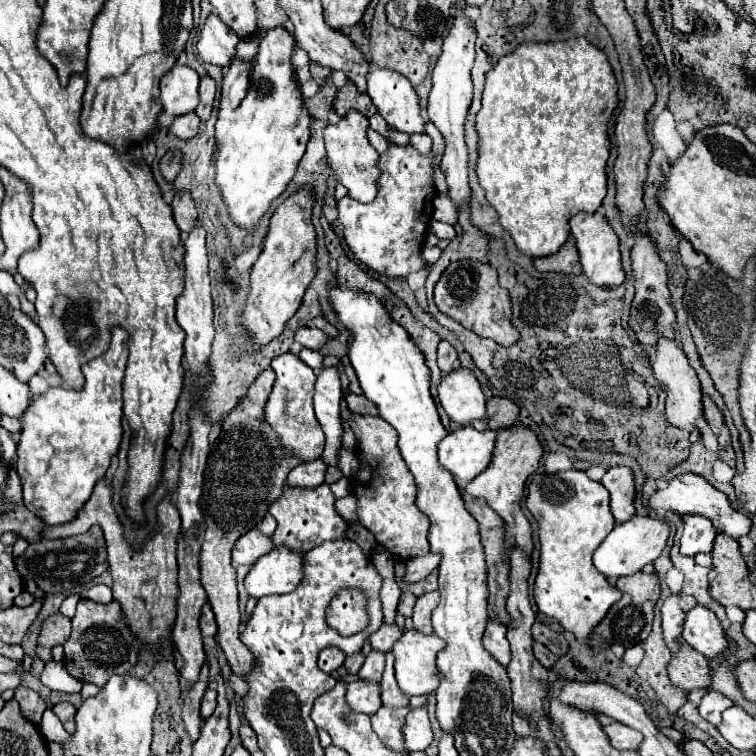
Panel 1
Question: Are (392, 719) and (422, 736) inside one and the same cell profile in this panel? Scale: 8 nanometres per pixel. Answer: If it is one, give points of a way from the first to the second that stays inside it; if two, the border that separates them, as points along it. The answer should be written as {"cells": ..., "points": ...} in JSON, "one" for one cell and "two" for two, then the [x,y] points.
{"cells":"two","points":[[407,752],[406,746],[404,745],[404,734],[402,729],[410,708]]}

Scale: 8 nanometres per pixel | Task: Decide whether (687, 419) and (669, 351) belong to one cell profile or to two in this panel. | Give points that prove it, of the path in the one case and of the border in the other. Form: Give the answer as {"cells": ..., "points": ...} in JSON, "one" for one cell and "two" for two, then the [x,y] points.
{"cells":"one","points":[[676,385]]}

